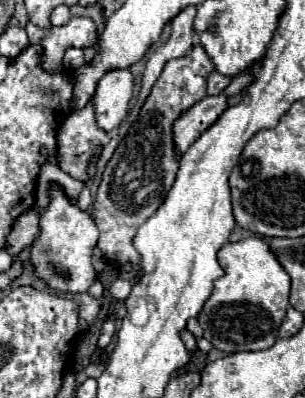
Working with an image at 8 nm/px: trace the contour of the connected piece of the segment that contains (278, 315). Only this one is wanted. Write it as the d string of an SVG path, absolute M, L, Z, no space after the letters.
M255 236L227 242L219 250L217 260L225 270L225 276L215 280L215 290L197 318L203 328L203 336L217 350L229 354L271 348L277 340L275 330L279 330L289 308L289 274L273 254L269 242Z

